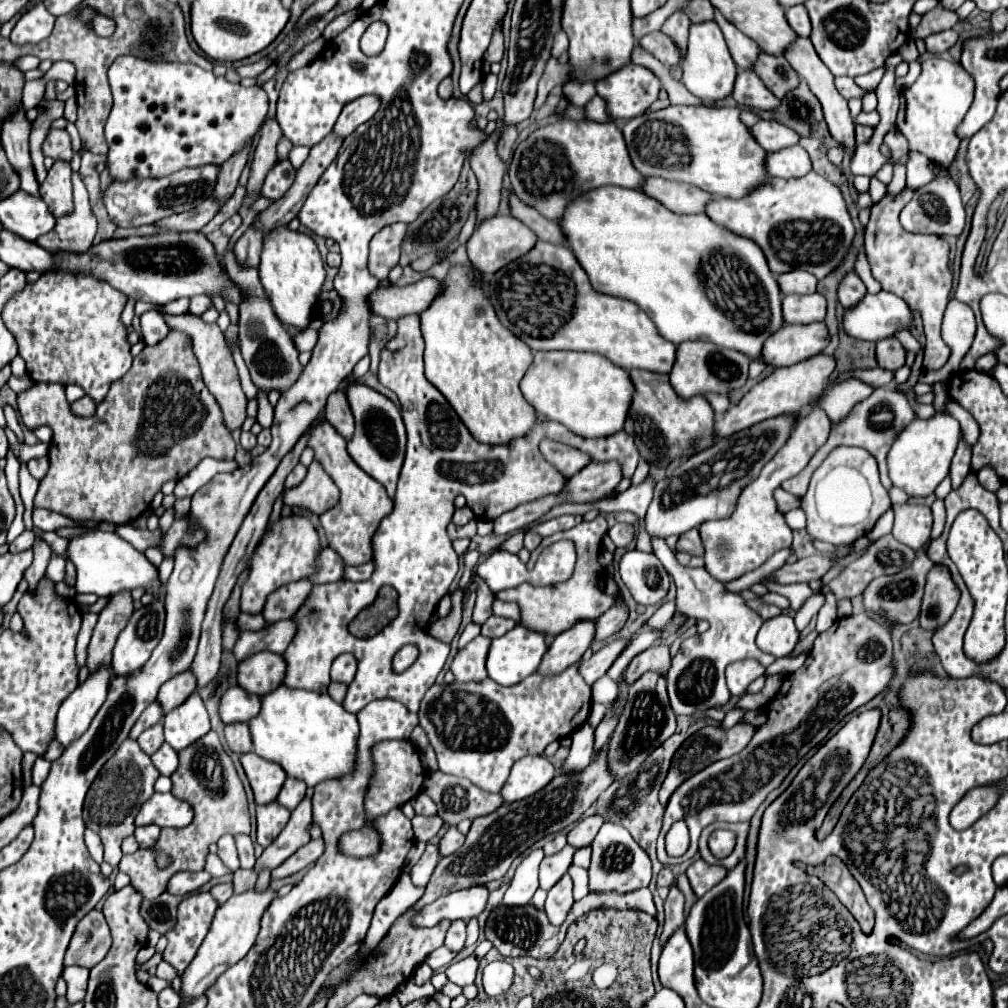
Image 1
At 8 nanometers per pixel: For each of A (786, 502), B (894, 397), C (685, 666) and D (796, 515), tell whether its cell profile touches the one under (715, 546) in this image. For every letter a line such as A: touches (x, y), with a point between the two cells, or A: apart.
A: touches (775, 500)
B: touches (811, 457)
C: touches (712, 576)
D: touches (786, 522)

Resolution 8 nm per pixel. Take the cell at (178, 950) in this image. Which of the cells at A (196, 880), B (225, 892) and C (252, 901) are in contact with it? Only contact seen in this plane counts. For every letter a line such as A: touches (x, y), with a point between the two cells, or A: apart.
A: touches (193, 892)
B: touches (214, 898)
C: touches (203, 940)

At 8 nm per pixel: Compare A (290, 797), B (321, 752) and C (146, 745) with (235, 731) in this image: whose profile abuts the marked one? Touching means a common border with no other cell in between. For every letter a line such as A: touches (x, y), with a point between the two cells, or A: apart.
A: apart
B: touches (250, 735)
C: apart

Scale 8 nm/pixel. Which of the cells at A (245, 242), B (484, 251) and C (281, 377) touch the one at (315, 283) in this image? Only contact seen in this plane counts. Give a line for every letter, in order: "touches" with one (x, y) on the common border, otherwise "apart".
A: touches (260, 250)
B: apart
C: touches (268, 299)

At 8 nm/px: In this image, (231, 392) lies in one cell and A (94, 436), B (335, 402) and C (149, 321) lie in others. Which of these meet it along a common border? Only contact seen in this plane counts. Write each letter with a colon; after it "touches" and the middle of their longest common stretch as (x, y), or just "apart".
A: touches (202, 377)
B: apart
C: touches (163, 319)

